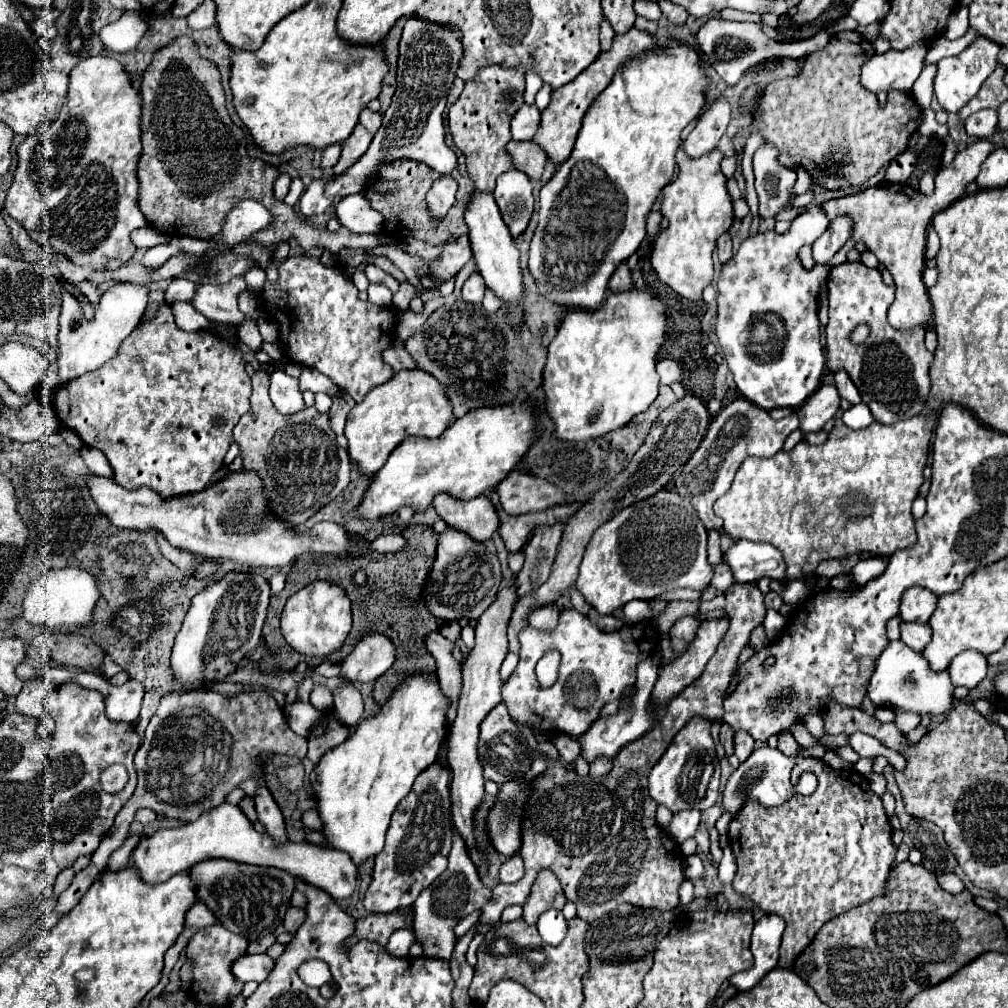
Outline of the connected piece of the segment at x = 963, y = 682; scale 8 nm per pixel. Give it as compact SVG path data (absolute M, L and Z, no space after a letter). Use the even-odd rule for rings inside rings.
M973 650L961 652L953 658L949 666L949 674L951 674L953 686L965 686L973 690L987 676L987 658Z

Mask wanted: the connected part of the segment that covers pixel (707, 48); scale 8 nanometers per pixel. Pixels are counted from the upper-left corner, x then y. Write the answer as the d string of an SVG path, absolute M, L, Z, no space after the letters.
M713 18L705 22L705 26L699 30L697 40L703 54L707 56L707 62L727 82L727 86L735 86L751 66L767 58L779 58L783 54L783 44L775 42L771 36L765 34L761 24L753 22L729 22L723 18Z

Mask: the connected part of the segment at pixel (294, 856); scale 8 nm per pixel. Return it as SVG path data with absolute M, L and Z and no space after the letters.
M229 802L205 810L193 822L177 828L159 830L153 836L141 838L139 846L133 852L133 864L139 868L143 880L149 884L169 880L171 876L211 858L225 858L243 864L275 866L287 870L297 880L325 890L335 900L349 898L357 886L357 866L349 854L331 846L319 846L311 842L277 842L269 834L259 834L253 824L249 824L249 818L241 812L241 808Z

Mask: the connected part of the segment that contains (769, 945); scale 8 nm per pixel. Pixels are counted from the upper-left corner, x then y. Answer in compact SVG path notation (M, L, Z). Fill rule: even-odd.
M767 914L761 920L757 920L753 938L751 938L751 952L755 956L755 966L747 972L737 972L731 976L731 984L737 990L751 990L765 974L767 970L773 970L779 960L779 944L781 934L785 930L785 920L777 914Z

